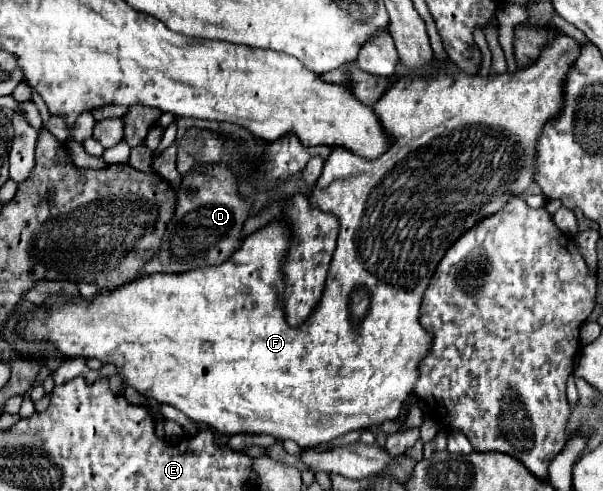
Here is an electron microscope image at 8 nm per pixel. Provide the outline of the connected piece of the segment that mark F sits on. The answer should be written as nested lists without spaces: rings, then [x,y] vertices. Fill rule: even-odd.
[[[560,35],[542,49],[542,55],[538,57],[536,63],[532,63],[524,69],[516,69],[516,73],[488,75],[488,77],[466,75],[466,73],[460,73],[460,75],[442,73],[442,75],[432,77],[432,79],[418,79],[416,77],[416,79],[400,79],[398,83],[394,83],[394,87],[390,87],[380,97],[380,101],[374,105],[374,111],[376,111],[382,127],[386,129],[388,135],[394,137],[394,145],[376,161],[362,159],[362,157],[358,157],[346,149],[336,147],[324,165],[324,171],[322,171],[322,175],[314,187],[314,193],[310,195],[312,205],[318,205],[322,211],[334,213],[340,219],[340,235],[338,235],[338,247],[336,247],[334,257],[332,257],[332,267],[328,271],[324,297],[322,297],[320,305],[316,307],[316,311],[306,319],[306,323],[300,329],[292,329],[284,319],[284,309],[282,309],[282,299],[280,299],[280,295],[282,295],[280,285],[284,285],[284,281],[282,281],[280,267],[284,263],[284,255],[288,251],[290,241],[288,241],[286,225],[282,225],[280,221],[274,221],[274,223],[254,231],[252,235],[248,235],[246,241],[242,243],[240,251],[236,251],[222,265],[202,267],[202,269],[194,269],[194,271],[188,271],[182,275],[162,275],[162,273],[146,275],[146,277],[140,277],[136,281],[130,281],[130,283],[118,287],[110,295],[96,295],[94,301],[84,299],[84,297],[72,297],[70,301],[66,301],[64,297],[50,297],[48,303],[44,303],[44,307],[42,307],[44,311],[28,314],[28,321],[25,316],[21,317],[16,322],[16,331],[19,335],[24,335],[26,341],[38,341],[38,339],[50,341],[60,353],[64,353],[68,357],[96,357],[102,363],[114,365],[124,375],[126,383],[132,385],[142,395],[152,397],[160,403],[168,403],[168,405],[180,409],[182,413],[186,413],[192,421],[206,423],[206,425],[210,425],[210,429],[214,429],[222,435],[266,433],[266,435],[274,435],[276,439],[282,439],[282,441],[292,439],[300,447],[310,447],[310,445],[318,445],[318,443],[330,443],[332,439],[342,437],[350,431],[358,431],[364,427],[380,425],[384,421],[400,419],[402,405],[414,387],[414,379],[418,379],[418,359],[422,359],[422,355],[426,353],[426,347],[430,347],[430,335],[426,335],[426,331],[422,331],[422,325],[418,323],[418,311],[420,311],[424,289],[430,283],[430,275],[434,275],[434,267],[438,265],[442,255],[448,251],[448,247],[464,231],[474,227],[486,215],[492,215],[498,209],[502,209],[506,199],[520,197],[534,183],[534,179],[532,179],[532,175],[534,175],[534,143],[536,143],[544,123],[548,123],[548,119],[556,117],[560,107],[562,107],[562,85],[560,83],[562,83],[562,77],[566,75],[566,69],[576,59],[576,55],[578,55],[578,43],[572,37]]]

